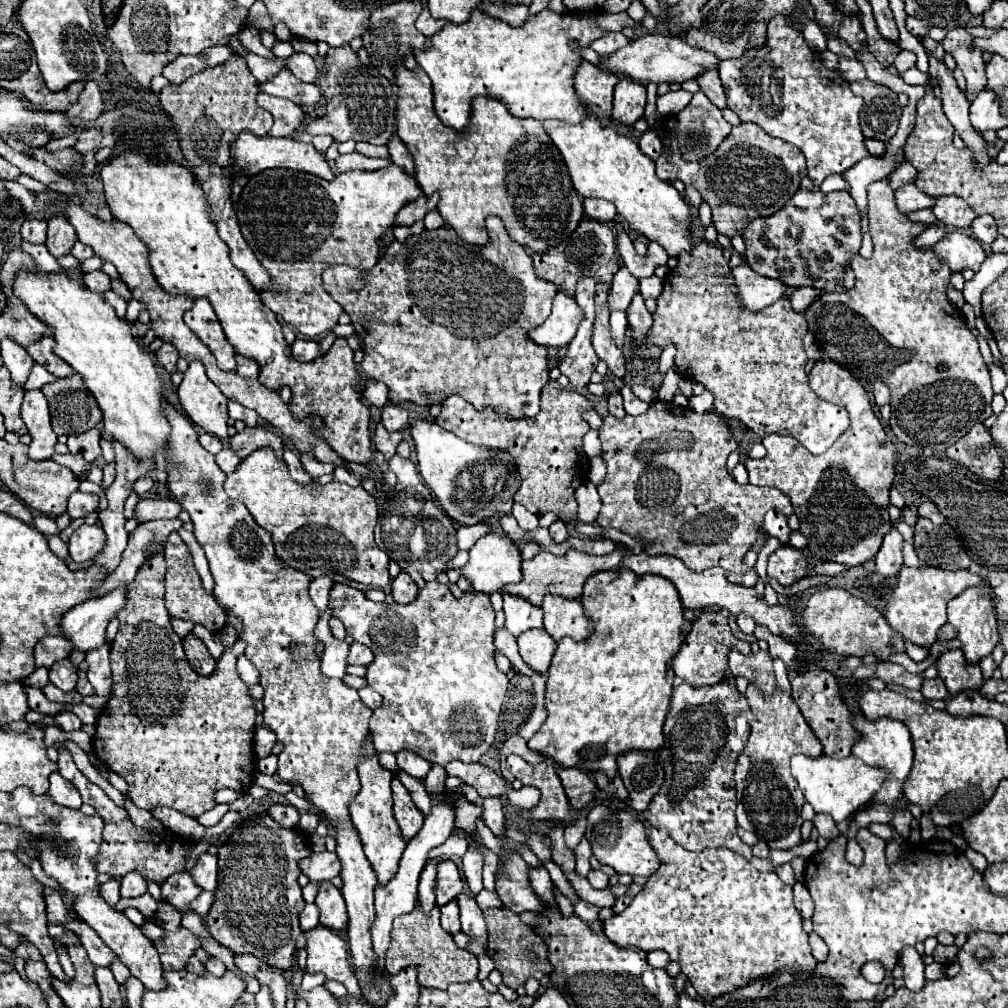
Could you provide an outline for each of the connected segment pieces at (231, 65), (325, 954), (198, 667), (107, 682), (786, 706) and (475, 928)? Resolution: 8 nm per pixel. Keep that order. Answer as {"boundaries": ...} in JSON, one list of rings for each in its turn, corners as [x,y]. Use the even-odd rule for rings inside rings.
{"boundaries":[[[[233,55],[233,59],[225,61],[223,65],[203,69],[201,73],[193,75],[181,85],[167,85],[161,95],[161,107],[171,115],[179,129],[181,137],[181,151],[189,165],[195,169],[195,181],[205,191],[209,205],[211,205],[211,217],[217,223],[221,239],[231,249],[231,261],[237,269],[243,271],[247,281],[253,285],[257,293],[263,293],[273,285],[271,275],[261,267],[261,263],[255,259],[253,251],[247,247],[239,223],[235,217],[233,201],[231,201],[231,183],[233,183],[233,169],[229,159],[229,145],[237,137],[239,131],[249,129],[257,137],[263,137],[269,133],[273,125],[273,117],[269,111],[261,109],[255,103],[257,79],[251,75],[247,61],[241,55]]],[[[319,925],[307,933],[307,953],[307,973],[323,973],[327,979],[343,983],[349,993],[357,993],[357,977],[349,967],[343,937],[339,937],[333,929]]],[[[187,635],[183,639],[183,647],[185,647],[185,655],[187,655],[187,661],[191,663],[191,667],[199,673],[199,675],[211,675],[215,671],[215,657],[207,651],[205,643],[195,637],[195,635]]],[[[109,643],[91,649],[85,653],[85,661],[89,665],[87,679],[93,685],[95,693],[107,697],[111,693],[111,669],[109,669]]],[[[749,685],[745,697],[755,719],[751,723],[749,741],[735,767],[737,823],[739,827],[753,831],[771,849],[791,851],[805,841],[801,837],[803,793],[789,771],[789,761],[793,755],[819,757],[823,755],[823,747],[805,723],[805,717],[791,695],[781,693],[779,689],[773,695],[763,695],[755,685]]],[[[467,893],[457,895],[457,903],[459,903],[459,919],[461,919],[461,925],[463,925],[463,931],[477,939],[477,943],[469,945],[469,951],[475,953],[475,955],[485,953],[485,949],[487,949],[487,929],[485,929],[485,921],[483,921],[483,913],[481,913],[479,905],[475,903],[473,895],[467,895]]]]}

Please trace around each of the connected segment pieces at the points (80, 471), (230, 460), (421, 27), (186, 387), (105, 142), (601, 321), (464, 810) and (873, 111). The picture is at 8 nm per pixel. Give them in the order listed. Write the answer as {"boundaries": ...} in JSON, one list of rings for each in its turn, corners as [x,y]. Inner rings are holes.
{"boundaries":[[[[55,453],[51,459],[55,463],[59,463],[59,465],[63,465],[63,467],[69,467],[79,479],[83,479],[85,477],[85,471],[89,469],[89,463],[85,463],[85,459],[81,459],[79,455],[71,455],[71,453],[59,455],[59,453]]],[[[227,445],[227,447],[223,447],[219,453],[217,453],[217,465],[225,471],[225,473],[231,473],[231,471],[235,471],[235,467],[239,465],[239,457],[237,457],[237,453]]],[[[425,7],[425,9],[421,11],[421,15],[419,15],[415,27],[417,27],[417,31],[423,33],[425,37],[431,37],[431,35],[435,35],[445,23],[447,23],[447,21],[443,21],[443,19],[433,19],[431,13],[429,13],[429,9]]],[[[191,361],[177,389],[183,411],[207,433],[227,439],[227,397],[207,377],[201,361]]],[[[83,131],[77,137],[77,143],[73,145],[73,149],[77,153],[87,153],[87,151],[99,151],[103,147],[115,147],[115,139],[113,135],[101,135],[97,131]]],[[[601,285],[597,287],[597,295],[595,295],[595,335],[593,335],[593,349],[599,355],[599,359],[603,359],[609,365],[609,371],[615,377],[623,377],[625,375],[625,359],[623,353],[613,345],[611,337],[609,337],[609,309],[607,309],[607,293],[609,287]]],[[[467,799],[457,801],[457,819],[455,819],[455,831],[461,831],[463,835],[471,833],[475,835],[475,819],[481,815],[481,805],[473,805]]],[[[869,79],[851,83],[853,93],[861,95],[865,99],[863,109],[859,113],[861,117],[861,131],[867,139],[879,139],[889,141],[899,125],[901,107],[897,101],[897,95],[887,89],[885,85],[873,83]]]]}

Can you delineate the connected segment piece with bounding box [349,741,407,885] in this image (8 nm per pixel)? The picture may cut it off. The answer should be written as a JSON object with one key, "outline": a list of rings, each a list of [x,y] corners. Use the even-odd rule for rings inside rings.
{"outline":[[[369,741],[369,747],[365,751],[365,761],[363,759],[359,761],[359,779],[361,779],[361,791],[353,799],[349,813],[351,813],[351,821],[353,821],[355,829],[359,831],[365,855],[367,855],[371,867],[377,875],[377,885],[385,885],[397,873],[399,859],[407,847],[407,841],[403,839],[399,823],[393,817],[393,805],[391,805],[393,773],[381,769],[381,765],[377,761],[377,751],[373,749],[371,741]]]}

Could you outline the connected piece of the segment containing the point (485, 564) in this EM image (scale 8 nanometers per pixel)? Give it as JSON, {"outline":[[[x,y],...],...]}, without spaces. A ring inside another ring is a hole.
{"outline":[[[487,533],[469,549],[469,563],[461,569],[461,577],[479,593],[495,593],[509,583],[521,581],[521,555],[517,545],[507,535]]]}

